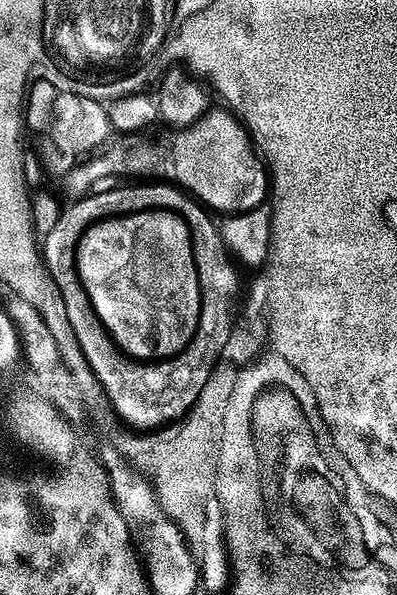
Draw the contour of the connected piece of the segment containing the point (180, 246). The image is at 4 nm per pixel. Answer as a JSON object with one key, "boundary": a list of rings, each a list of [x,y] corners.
{"boundary":[[[144,210],[89,226],[77,245],[76,264],[77,274],[100,322],[129,357],[138,361],[164,360],[182,352],[193,338],[201,315],[201,286],[189,226],[172,210]]]}

